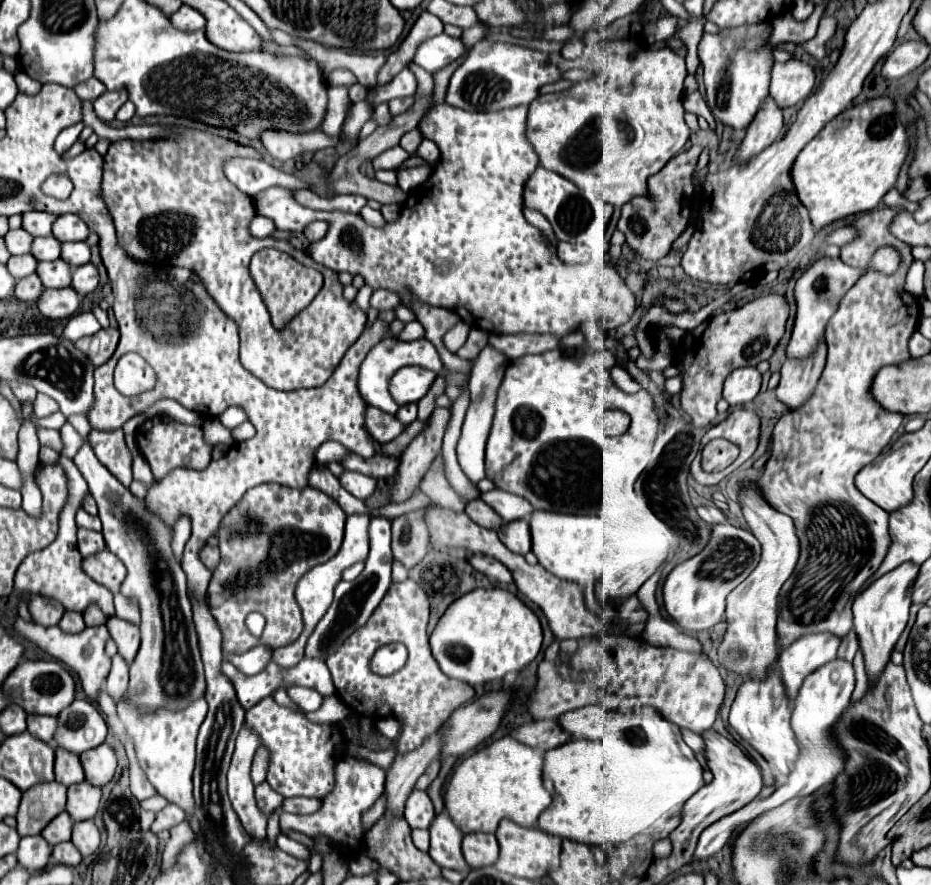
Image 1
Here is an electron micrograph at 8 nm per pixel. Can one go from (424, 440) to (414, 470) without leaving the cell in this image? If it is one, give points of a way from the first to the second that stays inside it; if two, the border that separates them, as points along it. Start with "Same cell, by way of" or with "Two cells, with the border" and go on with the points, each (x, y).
Same cell, by way of (420, 454)

